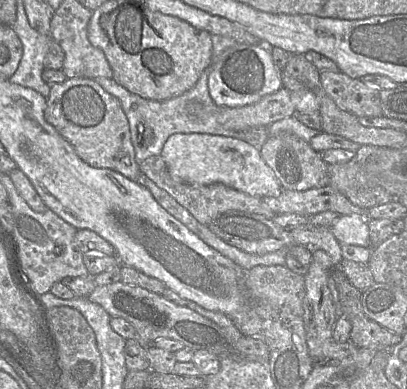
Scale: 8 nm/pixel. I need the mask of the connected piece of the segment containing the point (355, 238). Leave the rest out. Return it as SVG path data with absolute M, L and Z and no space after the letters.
M362 214L340 215L331 231L340 244L371 246L367 219Z

